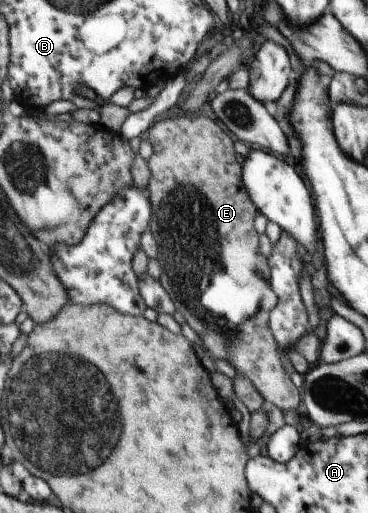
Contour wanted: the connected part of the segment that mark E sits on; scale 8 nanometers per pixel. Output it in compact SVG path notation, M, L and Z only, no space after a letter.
M174 110L157 118L147 131L147 141L153 149L147 159L151 173L147 193L152 207L148 230L157 243L156 260L163 269L158 281L209 355L227 361L234 375L248 379L264 401L282 412L301 408L300 391L282 368L280 349L269 330L269 311L276 305L277 294L269 284L269 263L258 250L259 235L252 227L258 211L252 205L244 179L240 179L242 157L234 153L230 137L200 112L190 115Z

